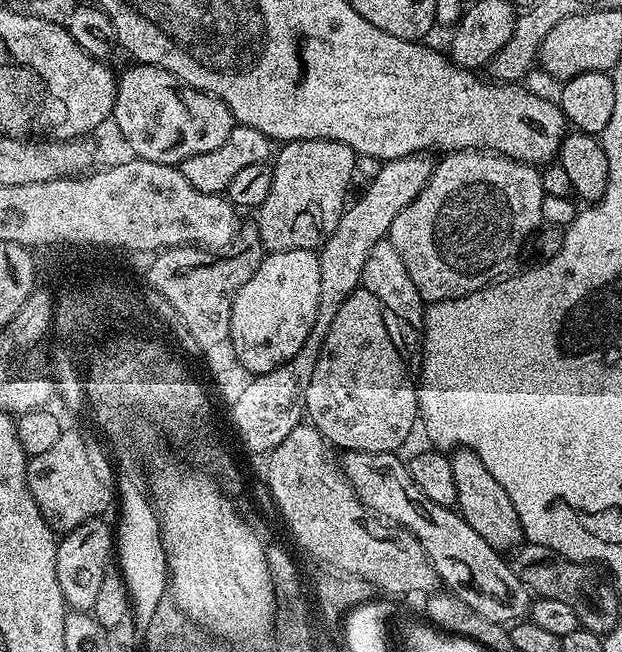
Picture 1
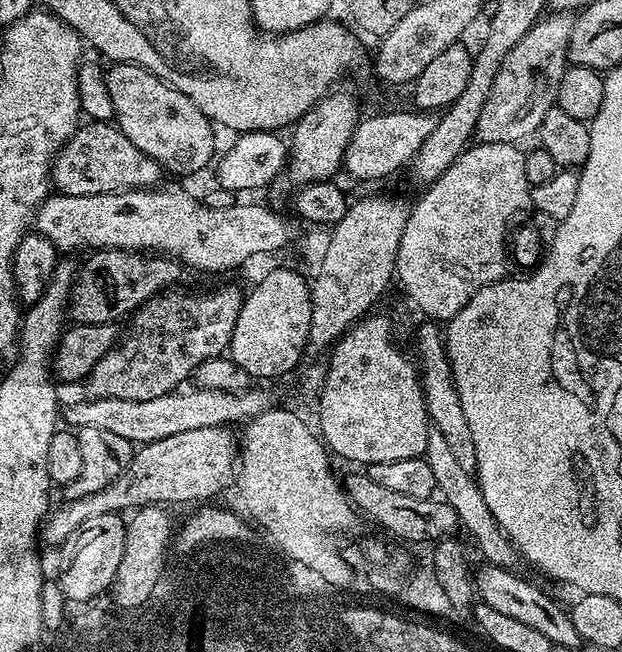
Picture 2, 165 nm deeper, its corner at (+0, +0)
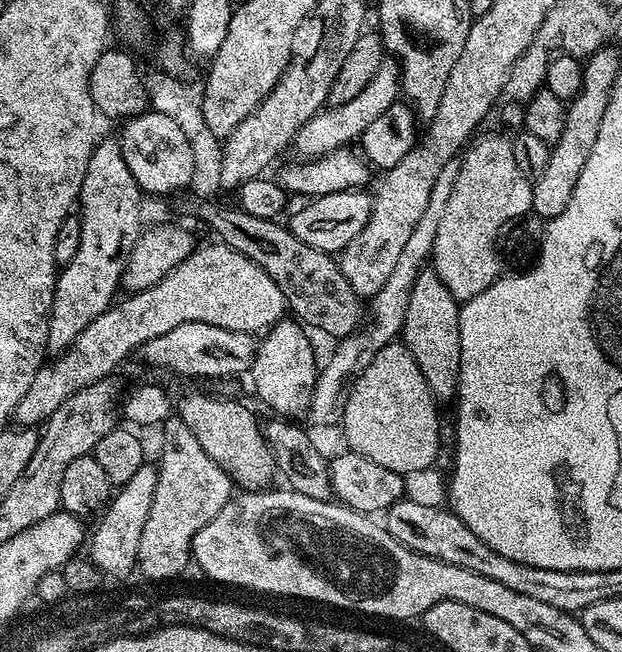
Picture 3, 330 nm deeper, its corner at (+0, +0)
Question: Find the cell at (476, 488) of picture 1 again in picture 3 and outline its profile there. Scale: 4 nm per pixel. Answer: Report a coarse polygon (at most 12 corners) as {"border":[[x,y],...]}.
{"border":[[425,266],[402,342],[437,401],[460,390],[461,305]]}

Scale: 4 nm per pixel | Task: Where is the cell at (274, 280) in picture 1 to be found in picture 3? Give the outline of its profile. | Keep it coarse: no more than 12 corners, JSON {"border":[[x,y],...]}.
{"border":[[295,319],[259,337],[250,377],[280,418],[314,394],[312,340]]}

